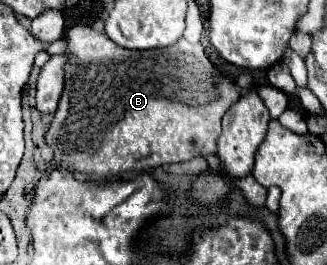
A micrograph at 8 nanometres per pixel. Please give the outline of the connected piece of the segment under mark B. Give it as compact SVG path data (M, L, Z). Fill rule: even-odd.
M73 26L65 38L69 42L65 90L45 138L49 148L53 148L55 166L83 174L97 172L101 176L117 176L121 172L141 172L165 162L187 162L195 156L217 152L221 118L227 108L239 100L239 92L233 82L209 62L201 44L179 40L171 50L137 52L137 70L131 70L135 68L135 52L117 48L105 34L89 26Z

